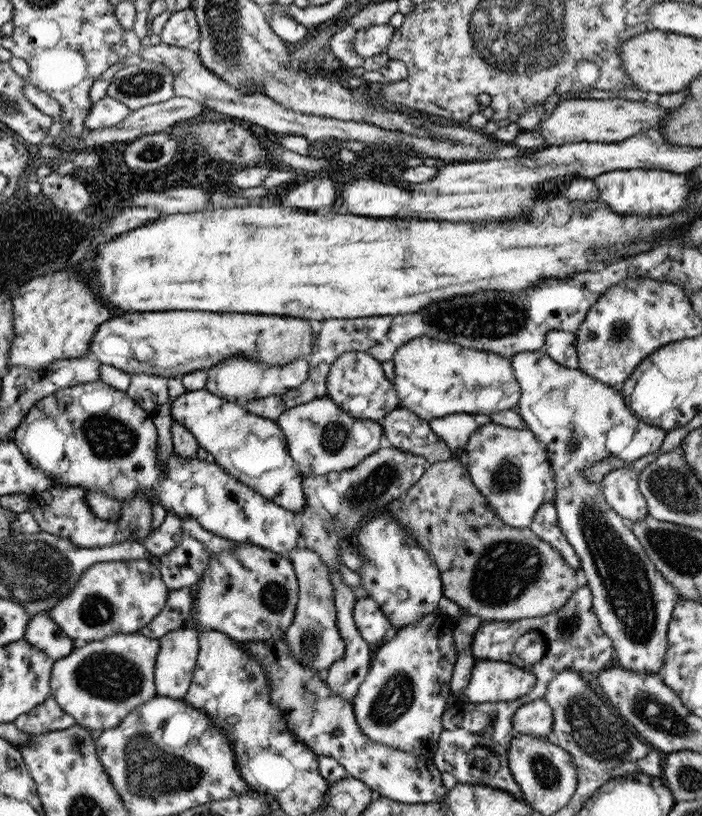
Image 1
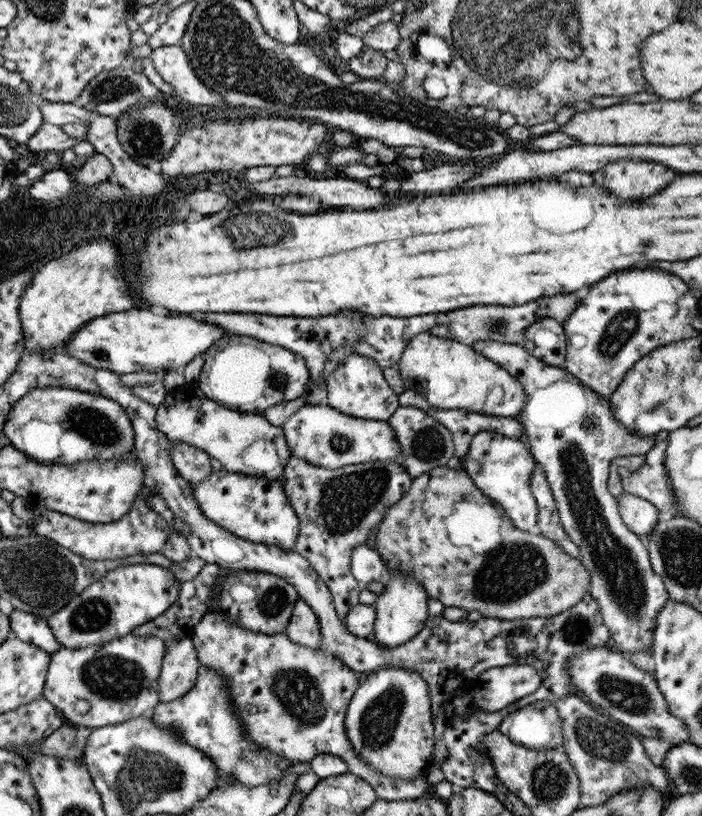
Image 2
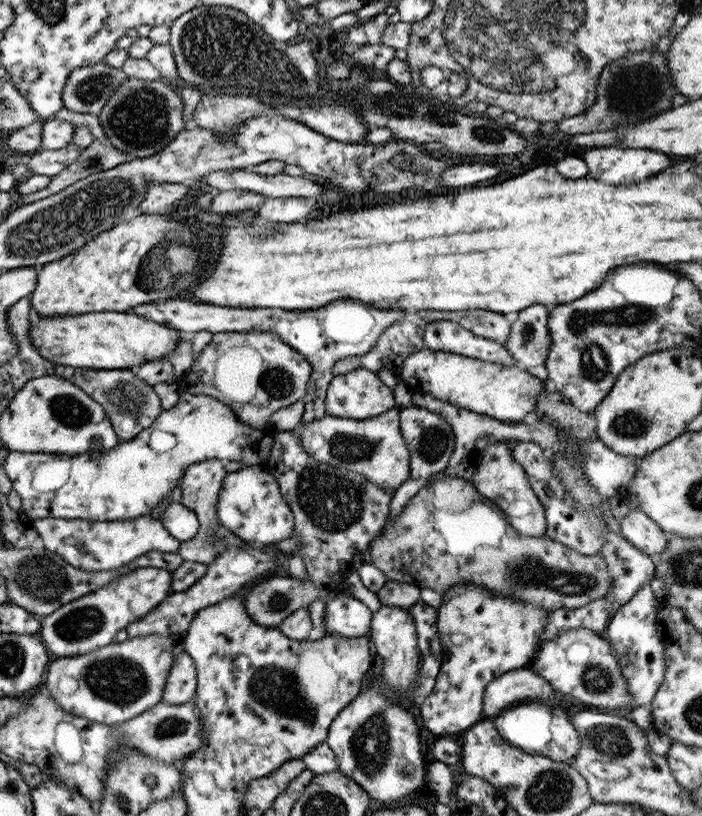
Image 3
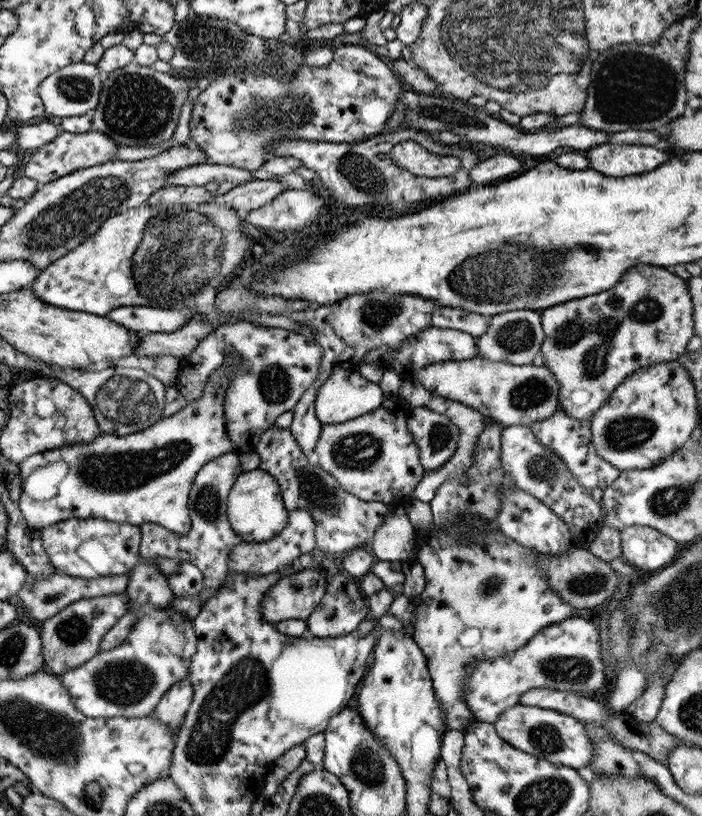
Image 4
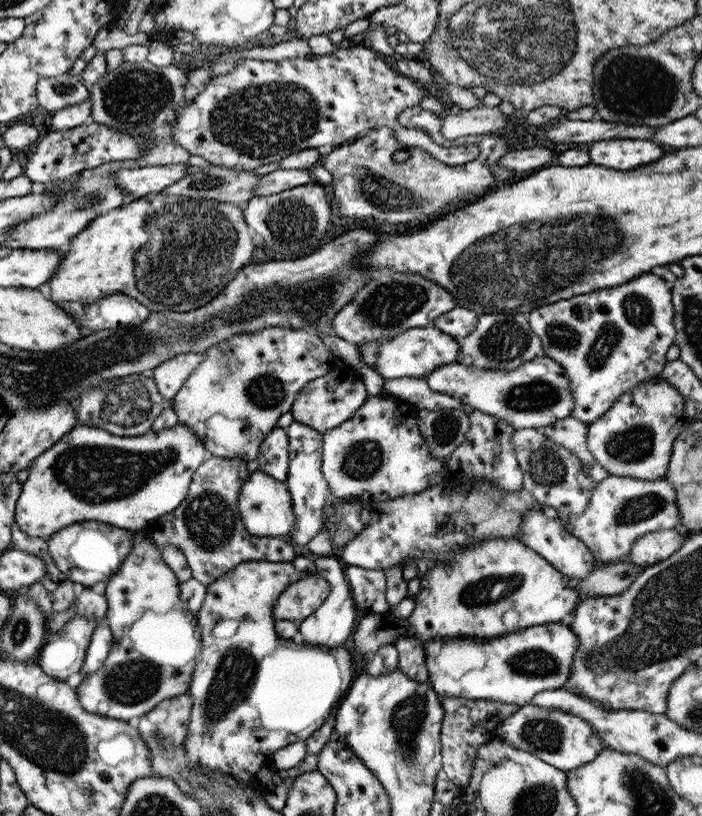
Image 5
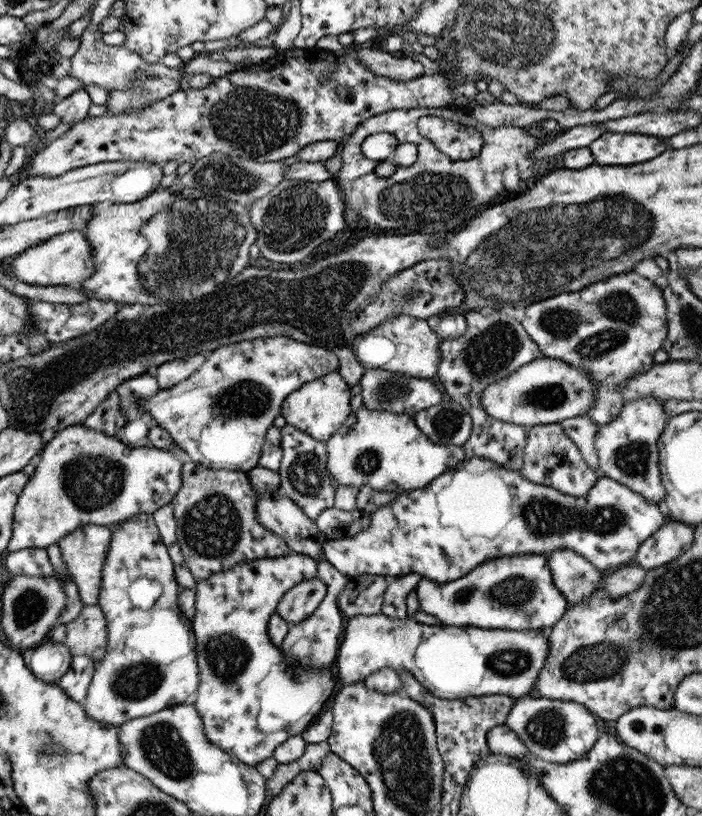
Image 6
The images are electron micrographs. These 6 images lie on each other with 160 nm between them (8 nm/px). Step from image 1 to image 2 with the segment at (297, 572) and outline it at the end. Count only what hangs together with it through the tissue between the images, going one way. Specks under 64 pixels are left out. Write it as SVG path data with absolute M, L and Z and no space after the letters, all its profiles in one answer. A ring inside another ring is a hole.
M300 597L294 602L289 622L285 625L283 633L295 644L308 646L313 650L321 649L316 616Z

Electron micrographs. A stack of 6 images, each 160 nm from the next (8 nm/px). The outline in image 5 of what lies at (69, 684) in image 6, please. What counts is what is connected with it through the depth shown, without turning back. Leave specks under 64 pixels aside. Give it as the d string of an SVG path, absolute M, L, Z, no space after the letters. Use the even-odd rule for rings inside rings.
M105 623L93 629L89 644L85 649L83 664L78 670L79 678L85 678L86 674L95 672L102 666L105 657L108 655L112 640L111 631Z

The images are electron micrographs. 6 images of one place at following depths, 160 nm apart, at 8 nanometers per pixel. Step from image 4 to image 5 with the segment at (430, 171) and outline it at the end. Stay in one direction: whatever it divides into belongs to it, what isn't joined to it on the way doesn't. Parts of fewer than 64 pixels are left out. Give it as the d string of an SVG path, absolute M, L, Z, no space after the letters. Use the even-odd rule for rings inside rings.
M349 45L347 48L336 47L323 56L311 55L273 62L239 58L234 63L235 67L231 71L213 76L191 102L180 103L170 126L170 138L175 144L193 156L203 157L212 165L251 171L308 148L330 149L364 135L369 129L382 126L388 126L396 132L395 138L403 149L424 150L447 166L471 162L479 154L475 145L439 146L424 130L400 127L396 121L397 115L406 108L418 106L419 101L425 101L425 89L397 74L391 62L371 48Z

